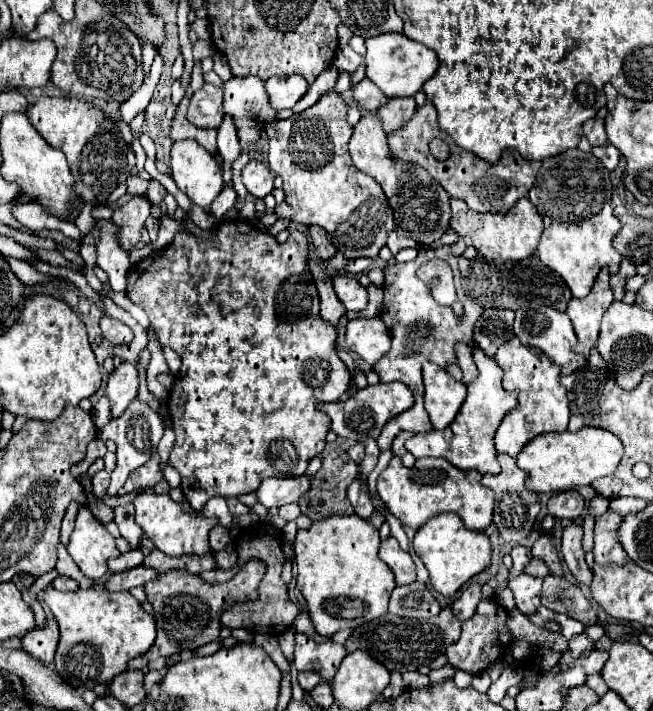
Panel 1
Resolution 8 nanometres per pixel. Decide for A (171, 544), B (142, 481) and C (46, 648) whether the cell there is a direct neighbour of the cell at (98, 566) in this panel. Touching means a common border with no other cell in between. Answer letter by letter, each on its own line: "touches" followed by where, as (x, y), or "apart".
A: apart
B: apart
C: apart

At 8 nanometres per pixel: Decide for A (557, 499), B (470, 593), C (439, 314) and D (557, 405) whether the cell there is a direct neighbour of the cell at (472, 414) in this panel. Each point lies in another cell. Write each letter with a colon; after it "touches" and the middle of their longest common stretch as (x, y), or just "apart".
A: apart
B: apart
C: touches (422, 432)
D: touches (497, 428)

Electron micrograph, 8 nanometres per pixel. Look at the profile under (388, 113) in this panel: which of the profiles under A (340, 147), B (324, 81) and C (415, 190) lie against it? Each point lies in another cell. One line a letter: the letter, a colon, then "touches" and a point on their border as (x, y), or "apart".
A: apart
B: apart
C: touches (381, 122)

